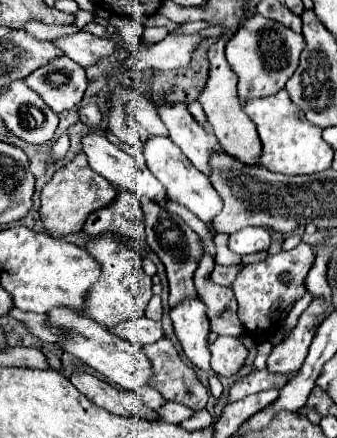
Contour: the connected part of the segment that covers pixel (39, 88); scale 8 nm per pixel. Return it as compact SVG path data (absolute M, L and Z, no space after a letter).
M68 57L54 59L52 63L32 71L24 79L54 113L76 107L86 91L86 75L78 63L72 63Z

